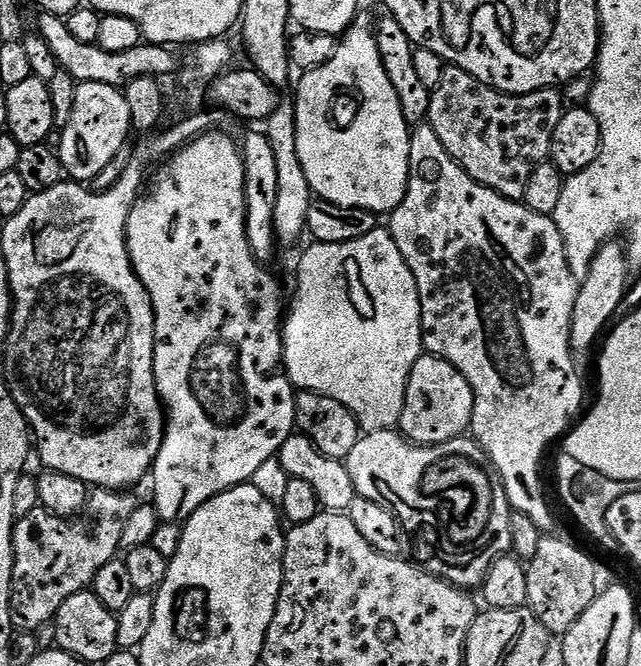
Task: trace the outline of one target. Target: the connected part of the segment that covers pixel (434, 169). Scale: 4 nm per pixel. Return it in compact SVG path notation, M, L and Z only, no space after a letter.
M426 122L411 129L410 170L408 171L408 189L402 202L390 214L390 231L398 250L402 250L402 258L406 258L406 266L410 266L410 274L414 274L414 282L418 286L420 305L422 306L422 334L424 335L424 352L429 356L437 356L450 366L454 366L470 382L474 394L474 410L472 411L471 435L485 454L492 460L492 466L500 475L508 500L512 503L513 512L526 514L534 526L542 530L552 530L556 520L552 517L552 508L544 497L544 484L540 481L540 459L548 448L551 440L559 441L569 431L573 423L572 416L579 417L584 404L584 388L580 385L580 376L576 373L576 364L572 361L572 315L578 291L578 277L572 273L566 258L566 250L562 242L562 234L556 221L550 216L534 214L519 200L507 200L502 194L479 184L456 160L450 158L446 146L438 142L438 134Z

